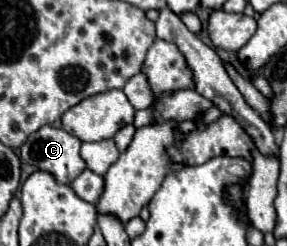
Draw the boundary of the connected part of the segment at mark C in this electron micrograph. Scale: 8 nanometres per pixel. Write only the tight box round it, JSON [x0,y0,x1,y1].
[20,125,86,185]

